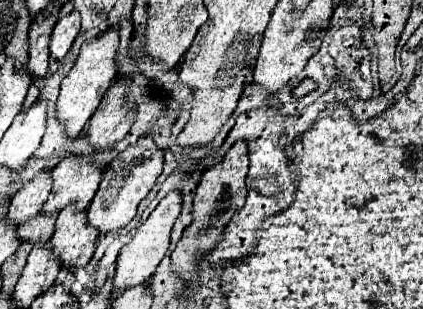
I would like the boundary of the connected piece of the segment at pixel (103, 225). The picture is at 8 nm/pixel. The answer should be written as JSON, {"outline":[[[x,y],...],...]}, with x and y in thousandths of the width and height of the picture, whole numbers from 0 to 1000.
{"outline":[[[329,447],[324,466],[305,472],[281,511],[272,511],[248,550],[234,615],[206,673],[206,731],[229,751],[229,770],[277,751],[310,718],[329,654],[352,628],[371,570],[385,550],[385,485],[366,472],[357,447]]]}

